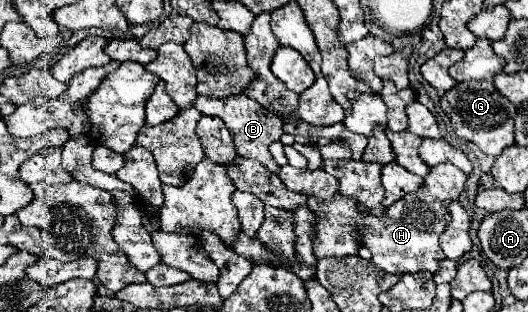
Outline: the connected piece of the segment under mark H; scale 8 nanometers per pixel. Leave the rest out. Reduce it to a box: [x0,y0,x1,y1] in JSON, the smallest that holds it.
[361,163,467,275]

